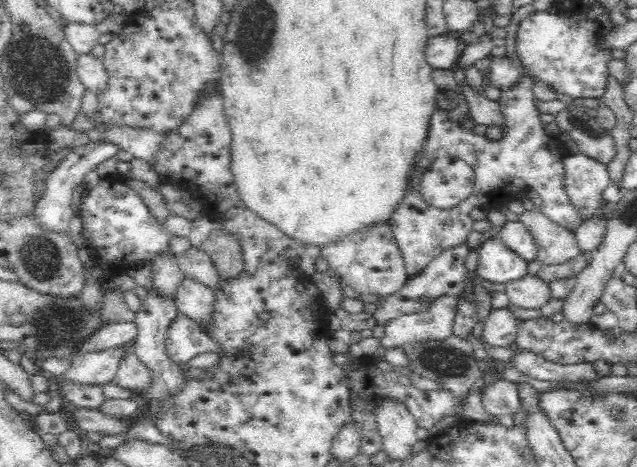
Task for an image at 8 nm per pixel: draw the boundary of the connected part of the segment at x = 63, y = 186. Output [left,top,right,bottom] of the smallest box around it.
[35,141,119,231]

